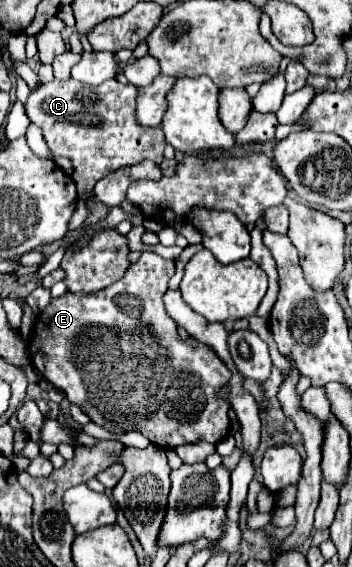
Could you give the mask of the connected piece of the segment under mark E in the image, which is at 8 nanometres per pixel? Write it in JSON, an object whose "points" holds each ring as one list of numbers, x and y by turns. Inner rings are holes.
{"points":[[142,251,140,259,128,267,128,271,124,273,124,277,118,281,118,283,112,283,110,287,102,289,102,291,96,291,96,293,70,293,66,291,64,295,52,299,38,315,36,319,36,325,34,325,34,335,32,335,32,341,30,341,30,357,32,357,32,365,34,369,46,379,50,381,56,389,60,389,66,399,74,405,78,405,84,413,90,415,92,421,98,421,98,417,102,415,102,427,110,429,110,431,116,431,116,433,122,433,122,431,140,431,146,439,150,439,150,443,158,445,158,447,164,447,164,449,174,449,178,445,184,445,184,443,198,443,198,441,208,441,208,443,218,443,222,441,228,431,230,431,230,419,228,419,228,403,226,401,220,401,214,397,216,389,220,389,228,379,230,379,230,369,228,365,216,355,216,351,212,351,210,345,206,343,200,343,196,339,188,339,188,341,182,341,178,337,178,331,176,331,176,323,166,315,164,311,164,305,162,305,162,295,166,293,168,289,168,281,170,277,174,275,176,271,176,261,174,259,164,259,152,251]]}

